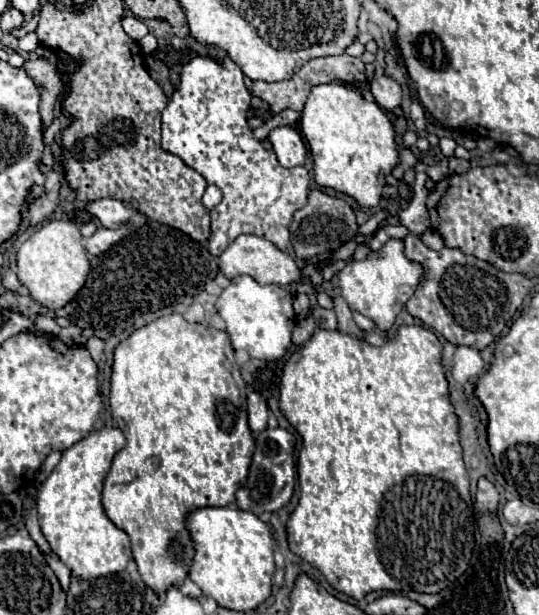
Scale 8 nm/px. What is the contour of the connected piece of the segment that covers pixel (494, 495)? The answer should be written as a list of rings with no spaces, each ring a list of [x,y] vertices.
[[[480,477],[480,479],[478,479],[476,507],[478,507],[480,513],[496,511],[496,507],[498,507],[498,491],[496,491],[496,487],[494,487],[486,477]]]

